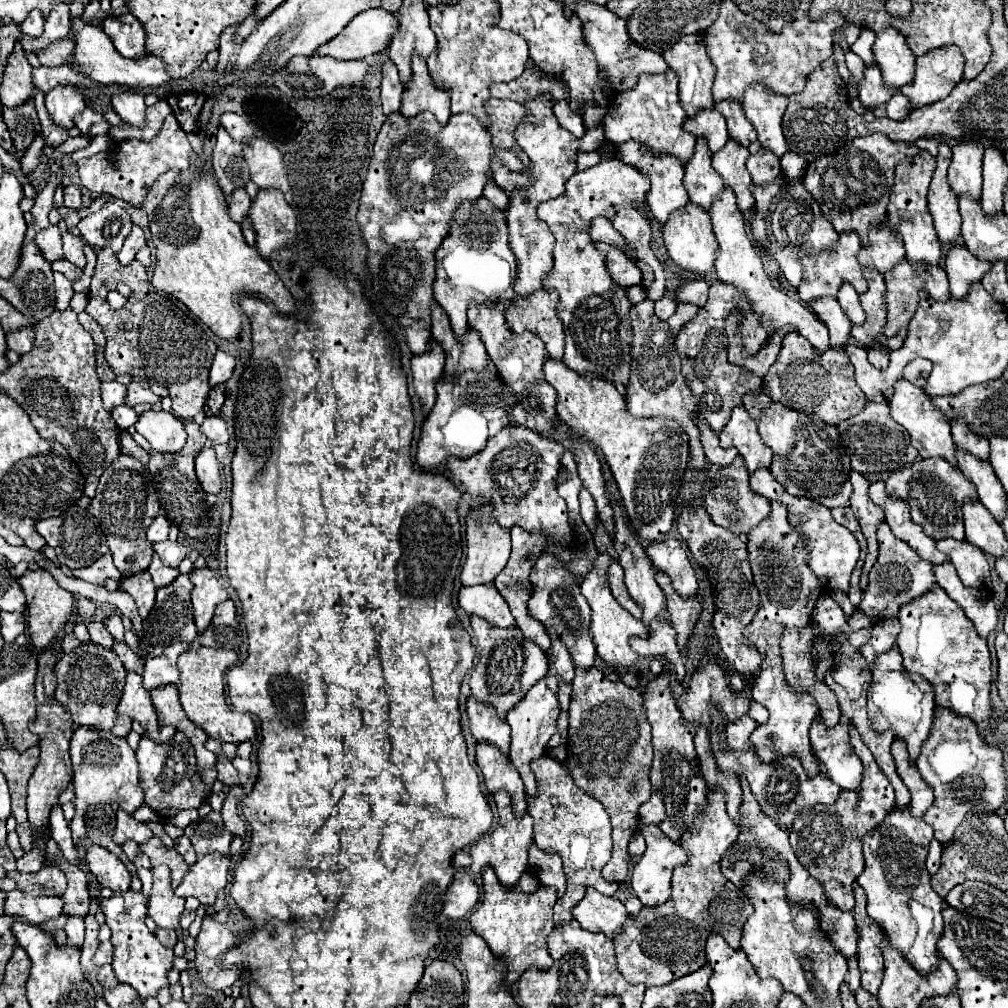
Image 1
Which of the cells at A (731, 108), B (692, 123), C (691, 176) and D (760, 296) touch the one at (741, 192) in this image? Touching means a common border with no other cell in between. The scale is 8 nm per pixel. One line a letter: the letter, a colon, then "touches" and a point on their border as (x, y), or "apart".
A: touches (738, 142)
B: touches (721, 147)
C: touches (716, 171)
D: touches (736, 200)

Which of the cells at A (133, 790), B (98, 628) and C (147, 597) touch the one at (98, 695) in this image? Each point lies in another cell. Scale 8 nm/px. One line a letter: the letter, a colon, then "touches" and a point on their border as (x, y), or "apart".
A: touches (93, 727)
B: touches (100, 645)
C: apart

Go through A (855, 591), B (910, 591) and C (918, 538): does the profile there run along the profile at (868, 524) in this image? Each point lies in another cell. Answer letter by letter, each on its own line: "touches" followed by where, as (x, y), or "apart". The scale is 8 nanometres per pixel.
A: touches (860, 577)
B: touches (877, 554)
C: touches (876, 503)

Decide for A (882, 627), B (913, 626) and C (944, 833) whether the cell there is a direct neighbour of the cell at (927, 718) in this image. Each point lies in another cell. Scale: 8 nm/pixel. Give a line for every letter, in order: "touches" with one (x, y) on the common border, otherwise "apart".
A: touches (880, 653)
B: touches (916, 673)
C: touches (927, 736)

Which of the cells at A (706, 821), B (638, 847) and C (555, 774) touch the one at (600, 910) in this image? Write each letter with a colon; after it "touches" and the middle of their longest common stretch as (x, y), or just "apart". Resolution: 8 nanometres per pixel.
A: touches (621, 928)
B: apart
C: touches (584, 895)

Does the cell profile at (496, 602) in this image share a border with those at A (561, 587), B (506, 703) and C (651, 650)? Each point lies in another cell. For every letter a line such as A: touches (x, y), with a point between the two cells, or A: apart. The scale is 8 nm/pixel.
A: apart
B: touches (492, 623)
C: apart

